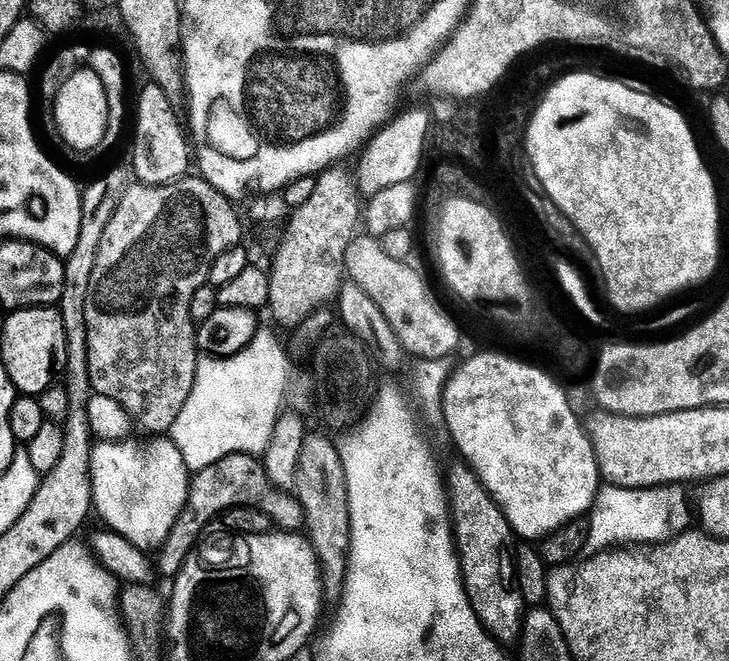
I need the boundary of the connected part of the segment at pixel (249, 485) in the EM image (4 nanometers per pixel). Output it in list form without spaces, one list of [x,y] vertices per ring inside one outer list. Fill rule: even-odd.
[[[227,456],[214,466],[195,473],[190,490],[187,491],[187,504],[175,523],[172,532],[167,533],[162,548],[162,568],[174,576],[182,569],[191,550],[200,542],[208,525],[216,516],[228,508],[246,506],[265,512],[276,523],[279,531],[299,533],[305,527],[304,507],[295,495],[281,492],[268,480],[265,465],[254,456]]]

